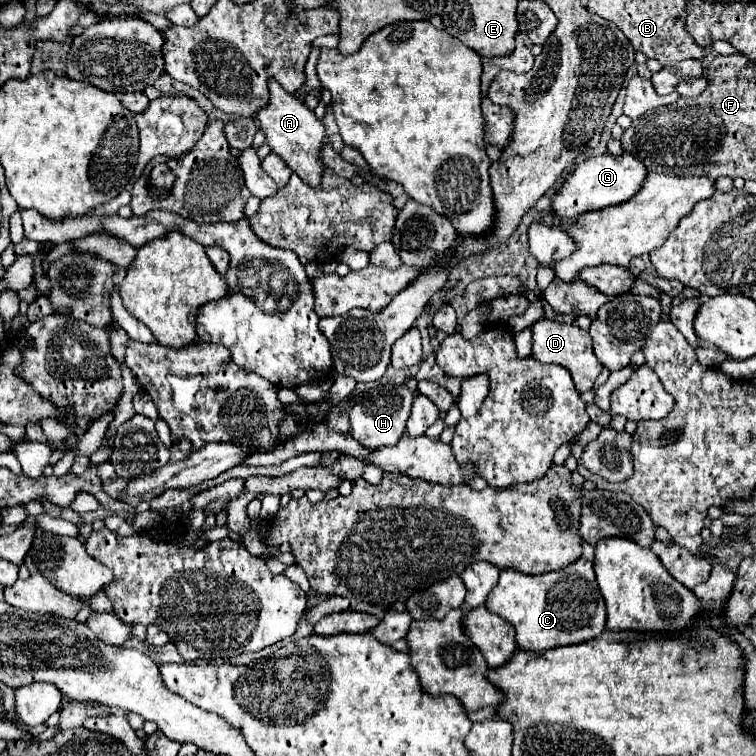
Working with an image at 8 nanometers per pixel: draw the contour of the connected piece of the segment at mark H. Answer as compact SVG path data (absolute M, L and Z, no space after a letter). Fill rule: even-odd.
M385 384L375 390L365 392L359 396L351 410L351 434L361 446L369 448L381 448L381 446L391 446L399 442L399 438L405 434L405 422L411 414L411 404L413 404L413 392L405 384Z

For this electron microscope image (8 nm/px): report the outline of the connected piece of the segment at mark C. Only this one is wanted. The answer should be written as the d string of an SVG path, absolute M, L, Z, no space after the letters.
M579 558L563 570L539 576L501 570L499 582L487 596L485 606L489 612L513 624L515 644L519 650L527 652L545 652L557 646L587 642L599 636L607 622L603 596L595 580L593 564L587 558Z

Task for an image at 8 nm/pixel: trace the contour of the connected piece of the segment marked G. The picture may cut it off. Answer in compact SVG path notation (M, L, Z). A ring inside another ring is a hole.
M609 152L603 156L593 156L579 164L577 170L565 180L563 188L553 198L553 210L559 216L575 218L591 210L601 210L619 202L627 202L639 192L639 186L643 186L645 176L647 168L643 166L643 162L639 162L635 156L627 152L623 152L621 156L613 156Z

